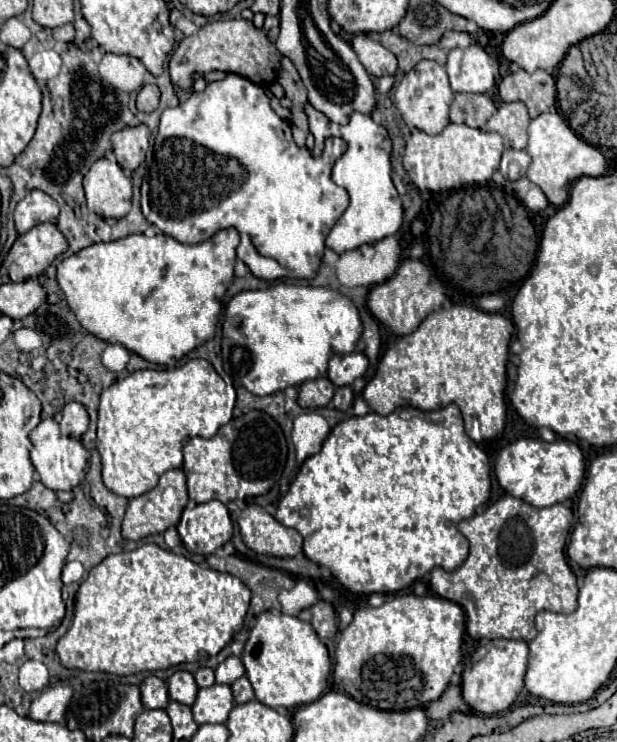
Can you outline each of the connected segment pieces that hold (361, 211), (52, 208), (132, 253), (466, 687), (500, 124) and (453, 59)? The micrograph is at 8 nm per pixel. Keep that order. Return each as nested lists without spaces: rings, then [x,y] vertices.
[[[307,103],[303,107],[303,113],[307,115],[309,131],[315,137],[315,147],[311,151],[313,155],[321,155],[323,141],[327,137],[341,137],[348,145],[347,153],[333,165],[331,179],[339,187],[347,189],[351,201],[349,201],[349,207],[345,209],[345,213],[337,219],[331,233],[327,235],[325,245],[329,249],[333,249],[335,253],[343,253],[343,251],[351,251],[363,243],[375,243],[383,237],[397,233],[397,229],[401,227],[401,221],[403,221],[403,207],[399,201],[399,193],[391,181],[391,161],[389,161],[391,139],[389,139],[387,131],[381,125],[373,123],[373,119],[369,115],[361,115],[361,113],[353,113],[347,125],[331,123],[311,103]]]
[[[29,191],[15,207],[15,227],[19,233],[27,233],[31,227],[45,223],[45,221],[55,221],[59,215],[59,205],[55,199],[51,199],[43,191]]]
[[[223,229],[199,245],[183,245],[165,233],[153,237],[129,235],[117,241],[89,245],[63,259],[57,265],[57,281],[71,311],[91,335],[107,343],[121,343],[151,363],[173,365],[173,361],[179,361],[195,347],[213,339],[223,309],[221,299],[233,281],[237,245],[239,233],[235,229]]]
[[[513,639],[484,641],[471,655],[469,663],[463,669],[463,683],[461,683],[463,701],[483,715],[495,715],[499,711],[509,709],[515,703],[517,693],[523,689],[527,655],[529,649],[525,641],[513,641]]]
[[[503,103],[497,113],[485,123],[485,131],[495,131],[509,141],[513,149],[525,149],[527,145],[529,115],[523,103]]]
[[[477,43],[465,49],[451,49],[445,69],[453,93],[487,93],[495,85],[493,61]]]

